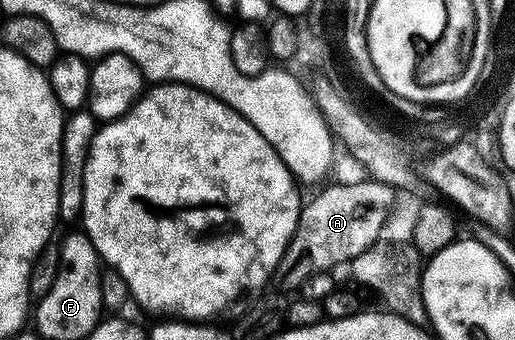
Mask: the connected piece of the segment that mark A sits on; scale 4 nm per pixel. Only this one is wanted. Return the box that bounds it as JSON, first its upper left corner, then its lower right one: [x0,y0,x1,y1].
[273,178,387,292]

